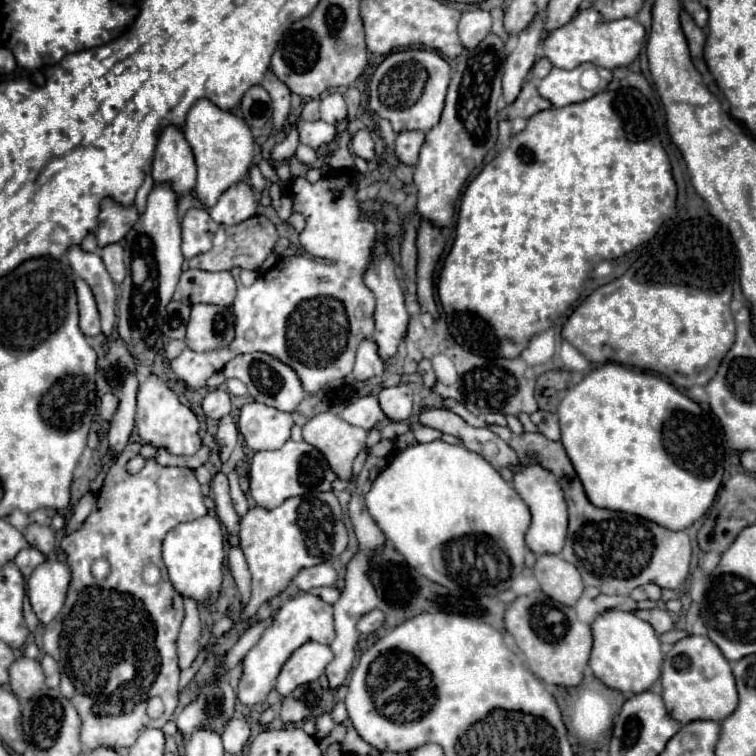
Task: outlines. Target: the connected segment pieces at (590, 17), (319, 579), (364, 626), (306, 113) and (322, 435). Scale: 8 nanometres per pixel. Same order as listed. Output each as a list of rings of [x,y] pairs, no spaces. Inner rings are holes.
[[[588,8],[578,12],[572,18],[572,22],[568,22],[568,26],[562,26],[560,30],[552,30],[552,34],[544,38],[542,48],[544,48],[544,56],[554,66],[564,70],[572,70],[584,62],[592,62],[596,66],[614,70],[620,66],[628,66],[640,54],[642,40],[644,40],[644,26],[634,18],[620,18],[608,22],[602,18],[600,12]]]
[[[318,564],[318,566],[312,566],[312,568],[304,568],[298,572],[298,576],[294,578],[294,584],[304,590],[304,592],[310,592],[314,588],[320,588],[320,586],[334,586],[338,580],[338,572],[332,564]]]
[[[372,610],[372,612],[368,612],[366,616],[360,618],[358,630],[360,630],[362,634],[372,634],[372,632],[380,630],[382,624],[384,624],[384,612],[382,612],[382,610]]]
[[[310,100],[310,102],[306,102],[306,106],[304,106],[300,118],[306,120],[306,122],[314,122],[314,120],[318,120],[318,100]]]
[[[322,412],[306,422],[302,434],[308,444],[324,454],[332,472],[340,480],[350,480],[348,490],[354,490],[356,474],[352,470],[352,462],[360,448],[364,448],[366,430],[350,426],[330,412]]]

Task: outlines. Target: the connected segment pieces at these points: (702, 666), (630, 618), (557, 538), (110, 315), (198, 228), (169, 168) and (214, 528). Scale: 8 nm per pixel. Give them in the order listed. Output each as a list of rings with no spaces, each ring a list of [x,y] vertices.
[[[686,636],[672,646],[662,666],[662,688],[668,714],[672,714],[672,718],[676,718],[680,724],[694,720],[720,722],[738,706],[732,668],[720,648],[708,636]]]
[[[608,610],[592,622],[594,648],[590,654],[590,668],[596,678],[600,678],[608,688],[614,688],[622,694],[640,694],[652,688],[660,676],[662,650],[660,640],[648,622],[636,618],[634,612]]]
[[[518,466],[514,476],[514,490],[522,496],[522,500],[528,504],[532,512],[532,524],[526,532],[526,546],[536,554],[558,554],[564,546],[566,528],[568,528],[568,514],[566,514],[566,502],[560,494],[560,486],[556,486],[556,478],[552,478],[552,472],[540,468],[540,466]]]
[[[72,246],[68,250],[68,260],[74,274],[88,282],[88,286],[92,288],[100,312],[102,334],[110,336],[116,326],[116,290],[102,258],[98,254],[82,252],[80,246]]]
[[[190,208],[182,220],[182,254],[192,258],[212,248],[212,238],[220,224],[214,222],[206,208]]]
[[[174,126],[164,128],[158,138],[152,164],[152,178],[156,184],[168,182],[178,198],[186,196],[196,184],[194,154],[182,132]]]
[[[202,516],[192,522],[182,522],[170,530],[162,544],[162,558],[168,568],[170,582],[182,598],[190,598],[196,604],[212,606],[218,598],[222,584],[222,562],[224,562],[224,536],[222,524],[216,516]]]

